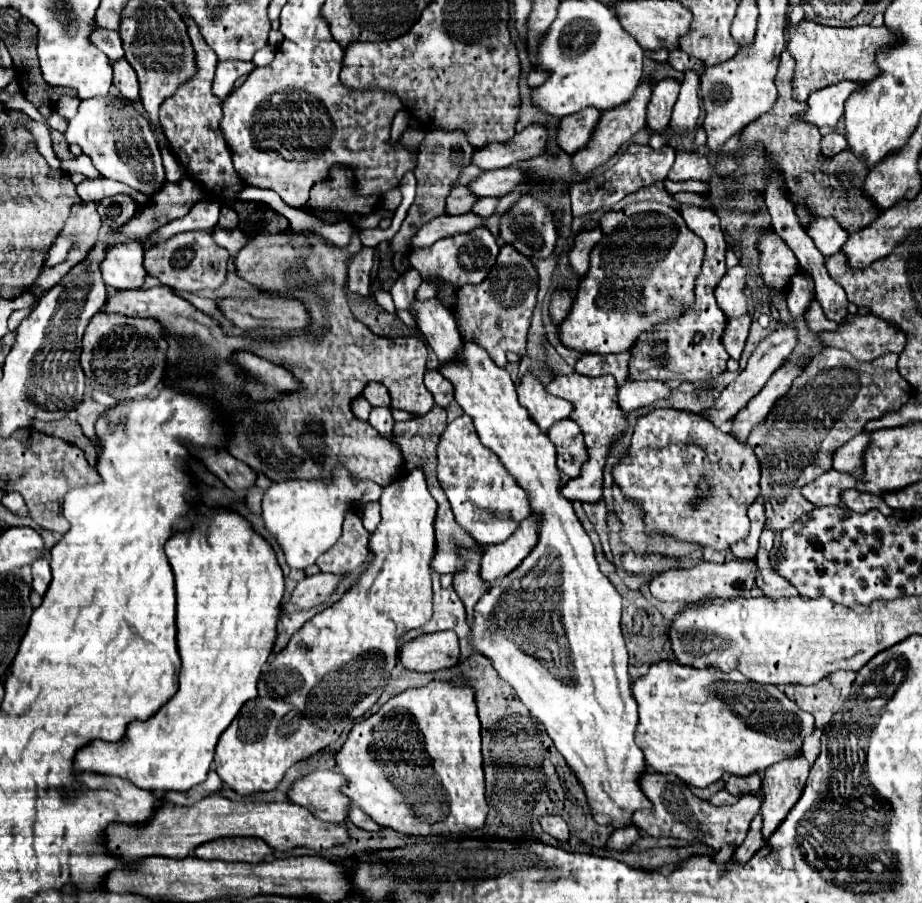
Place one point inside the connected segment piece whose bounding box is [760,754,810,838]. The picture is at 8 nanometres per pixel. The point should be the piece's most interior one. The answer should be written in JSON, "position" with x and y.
{"position":[782,784]}

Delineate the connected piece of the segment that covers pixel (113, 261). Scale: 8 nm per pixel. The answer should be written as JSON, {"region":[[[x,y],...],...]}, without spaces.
{"region":[[[130,240],[104,250],[106,256],[100,262],[100,272],[110,290],[138,290],[144,284],[142,254],[146,244],[144,240]]]}

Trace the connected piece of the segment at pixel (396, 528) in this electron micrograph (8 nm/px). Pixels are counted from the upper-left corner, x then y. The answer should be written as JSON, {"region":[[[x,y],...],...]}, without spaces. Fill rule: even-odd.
{"region":[[[410,470],[406,476],[394,480],[382,490],[380,496],[382,520],[374,534],[370,536],[370,564],[362,572],[362,576],[340,596],[338,602],[310,618],[288,642],[282,652],[294,652],[292,668],[298,672],[336,672],[352,658],[366,652],[380,652],[386,658],[396,658],[398,640],[412,628],[420,628],[432,616],[432,558],[436,552],[436,536],[434,536],[434,520],[438,504],[428,490],[428,482],[424,470]]]}

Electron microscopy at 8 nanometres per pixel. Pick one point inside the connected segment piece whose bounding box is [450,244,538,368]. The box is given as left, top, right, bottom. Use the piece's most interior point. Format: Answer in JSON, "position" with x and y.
{"position":[496,314]}

